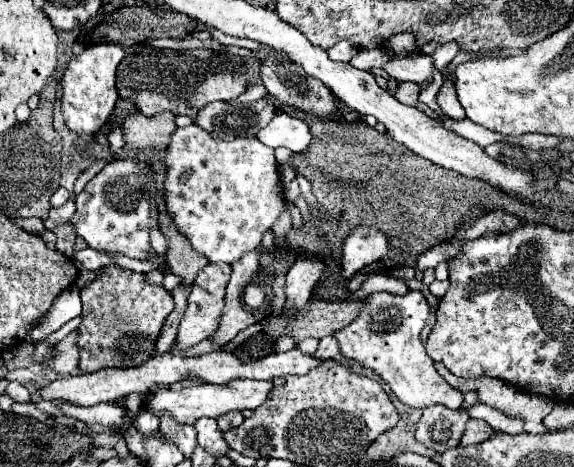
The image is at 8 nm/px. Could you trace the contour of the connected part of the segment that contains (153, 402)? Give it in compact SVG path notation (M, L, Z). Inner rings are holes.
M231 380L227 384L201 384L201 386L191 386L191 388L181 388L181 390L171 390L167 386L155 388L147 400L147 410L161 418L163 414L169 414L177 424L195 424L199 418L209 416L209 418L219 418L227 412L233 410L255 410L265 400L269 400L269 392L273 390L273 382L257 382L257 380Z

